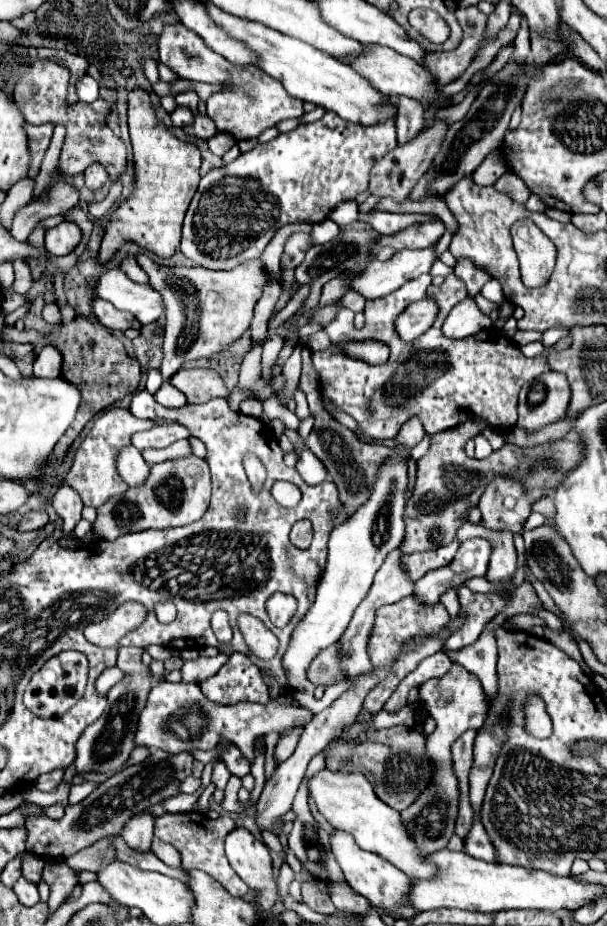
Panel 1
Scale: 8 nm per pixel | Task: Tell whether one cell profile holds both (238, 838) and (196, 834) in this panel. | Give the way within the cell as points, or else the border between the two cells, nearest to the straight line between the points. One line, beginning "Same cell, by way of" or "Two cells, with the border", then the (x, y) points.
Two cells, with the border (236, 825), (227, 835), (224, 850), (231, 867), (249, 886), (250, 890)

